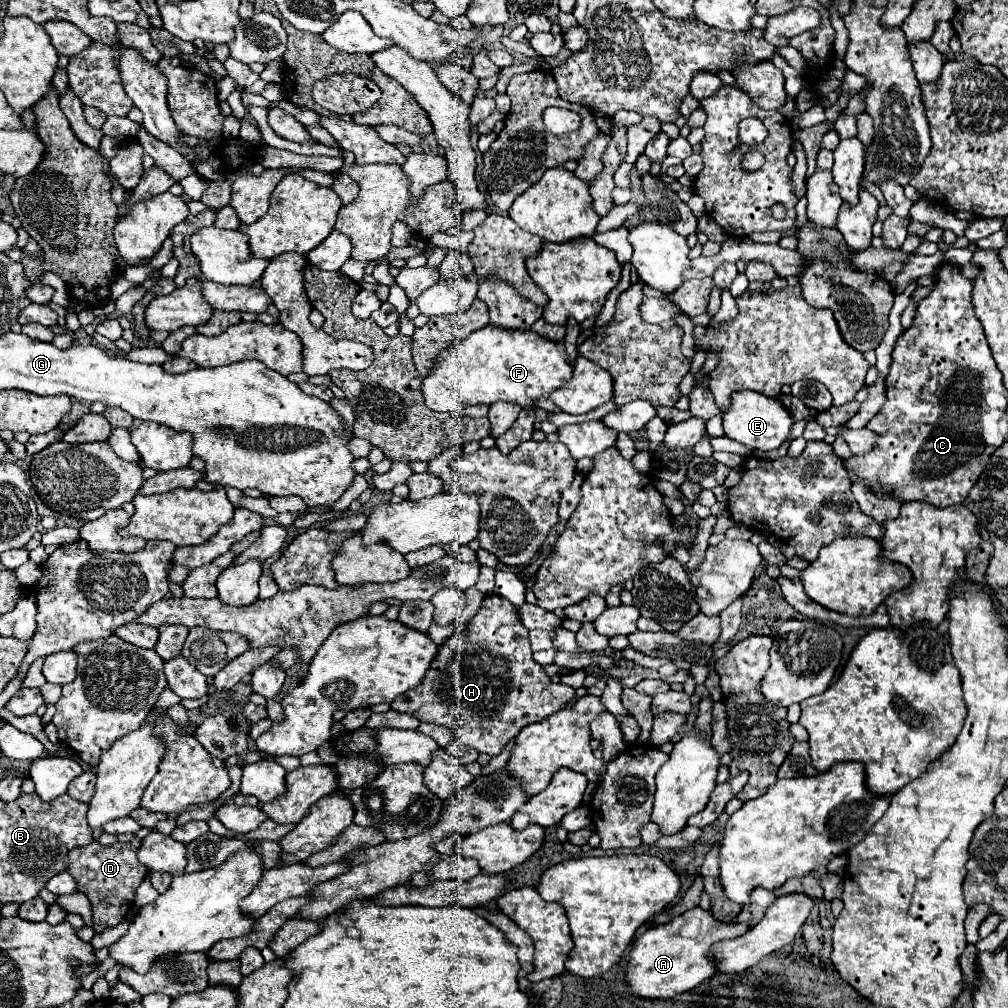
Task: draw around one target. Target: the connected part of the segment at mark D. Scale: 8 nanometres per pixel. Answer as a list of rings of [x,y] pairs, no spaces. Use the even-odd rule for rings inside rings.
[[[135,838],[131,842],[115,842],[113,846],[91,842],[89,846],[73,848],[69,852],[67,872],[77,882],[77,890],[83,892],[93,906],[95,932],[103,932],[105,928],[117,926],[131,912],[135,890],[149,874],[149,870],[137,860],[139,846],[141,846],[141,840]]]

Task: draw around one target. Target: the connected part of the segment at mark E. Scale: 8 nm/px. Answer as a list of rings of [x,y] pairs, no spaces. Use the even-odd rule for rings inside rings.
[[[753,390],[733,394],[733,408],[723,414],[725,436],[745,444],[751,450],[779,448],[781,444],[785,444],[789,440],[791,426],[793,426],[793,416],[791,416],[789,408],[785,408],[781,404],[781,400],[761,396],[759,392],[753,392]]]

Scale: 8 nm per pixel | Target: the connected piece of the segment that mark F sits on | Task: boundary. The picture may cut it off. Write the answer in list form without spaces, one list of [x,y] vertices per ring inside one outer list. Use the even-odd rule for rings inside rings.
[[[493,324],[469,334],[467,338],[455,340],[453,346],[441,352],[435,368],[423,382],[423,398],[431,410],[437,412],[453,412],[457,406],[465,406],[467,402],[513,402],[521,408],[535,408],[537,398],[547,398],[553,390],[561,388],[561,384],[569,382],[573,376],[573,366],[567,360],[567,352],[563,344],[553,344],[549,340],[541,340],[533,330],[509,332],[501,330]]]

